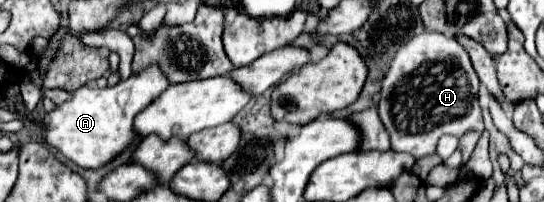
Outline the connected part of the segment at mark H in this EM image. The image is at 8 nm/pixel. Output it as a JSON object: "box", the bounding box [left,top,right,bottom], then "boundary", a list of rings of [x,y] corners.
{"box":[379,33,483,159],"boundary":[[[421,33],[395,55],[381,87],[379,117],[389,131],[391,147],[421,159],[435,151],[441,135],[461,137],[465,131],[483,131],[477,101],[479,79],[463,45],[441,33]]]}

